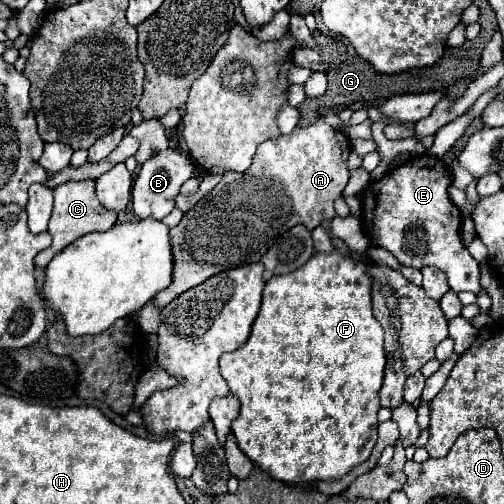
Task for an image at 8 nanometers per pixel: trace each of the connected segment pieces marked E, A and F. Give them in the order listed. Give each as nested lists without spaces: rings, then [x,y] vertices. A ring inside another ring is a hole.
[[[420,156],[420,158],[414,158],[412,162],[402,164],[400,168],[394,168],[382,180],[370,184],[370,188],[364,192],[366,232],[368,232],[368,238],[372,240],[372,244],[386,248],[402,266],[412,266],[412,268],[436,266],[448,276],[448,284],[454,292],[470,290],[470,292],[478,294],[482,290],[480,266],[460,242],[462,216],[460,216],[460,210],[454,206],[454,202],[448,196],[448,186],[450,186],[450,174],[448,174],[444,162],[438,158]]]
[[[318,118],[310,126],[294,128],[290,134],[264,140],[244,174],[226,172],[218,186],[208,192],[190,212],[186,212],[176,228],[170,230],[170,246],[174,254],[172,284],[164,292],[156,294],[152,302],[158,308],[164,308],[182,292],[202,284],[218,272],[258,262],[260,256],[276,242],[276,238],[296,224],[304,224],[308,230],[314,230],[322,220],[332,220],[336,216],[334,200],[342,196],[342,190],[350,180],[346,166],[348,154],[348,138],[340,130],[334,130],[324,118]]]
[[[334,248],[328,254],[314,254],[308,264],[300,266],[292,274],[274,276],[266,282],[262,292],[262,306],[258,312],[258,318],[254,320],[250,338],[244,348],[238,348],[232,354],[220,356],[220,372],[226,378],[230,392],[240,400],[240,416],[232,422],[232,432],[236,436],[236,442],[240,450],[258,464],[264,472],[268,472],[274,480],[286,482],[286,484],[310,484],[310,482],[334,482],[346,476],[352,468],[366,462],[374,444],[376,444],[376,428],[378,418],[376,412],[380,410],[378,390],[382,388],[382,376],[386,366],[386,352],[384,352],[384,330],[380,322],[372,314],[372,278],[368,274],[368,268],[362,260],[356,260],[352,254],[342,254],[338,248]]]

